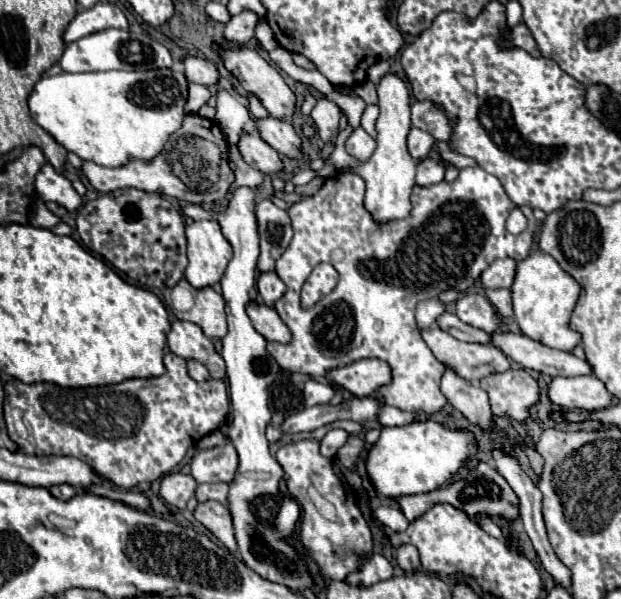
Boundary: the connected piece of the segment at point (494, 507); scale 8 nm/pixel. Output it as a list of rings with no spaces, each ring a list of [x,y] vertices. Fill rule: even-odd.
[[[478,463],[478,467],[472,473],[468,473],[466,479],[458,479],[448,487],[440,487],[440,489],[436,489],[432,493],[424,493],[424,495],[404,495],[404,497],[396,499],[398,507],[402,509],[402,513],[408,521],[418,519],[432,505],[444,503],[444,501],[454,505],[456,509],[464,511],[470,517],[480,513],[480,515],[488,515],[488,517],[502,517],[502,519],[514,521],[520,515],[520,499],[516,497],[516,493],[508,485],[508,481],[498,471],[494,471],[488,463]]]

